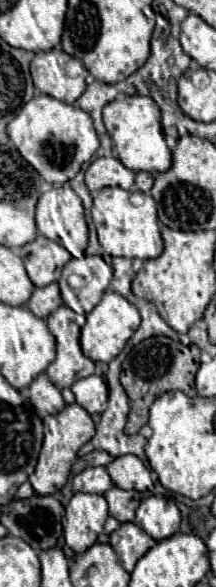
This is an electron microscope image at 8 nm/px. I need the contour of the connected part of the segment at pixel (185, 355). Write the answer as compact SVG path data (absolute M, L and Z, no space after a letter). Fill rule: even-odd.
M171 328L171 336L151 336L135 344L135 348L127 348L121 351L123 354L123 364L121 364L121 384L129 396L131 412L127 416L127 434L137 434L143 424L147 424L149 416L149 406L157 396L169 390L181 390L187 396L197 396L195 390L195 372L199 368L199 352L193 348L193 358L191 358L191 348L179 342L179 334Z

